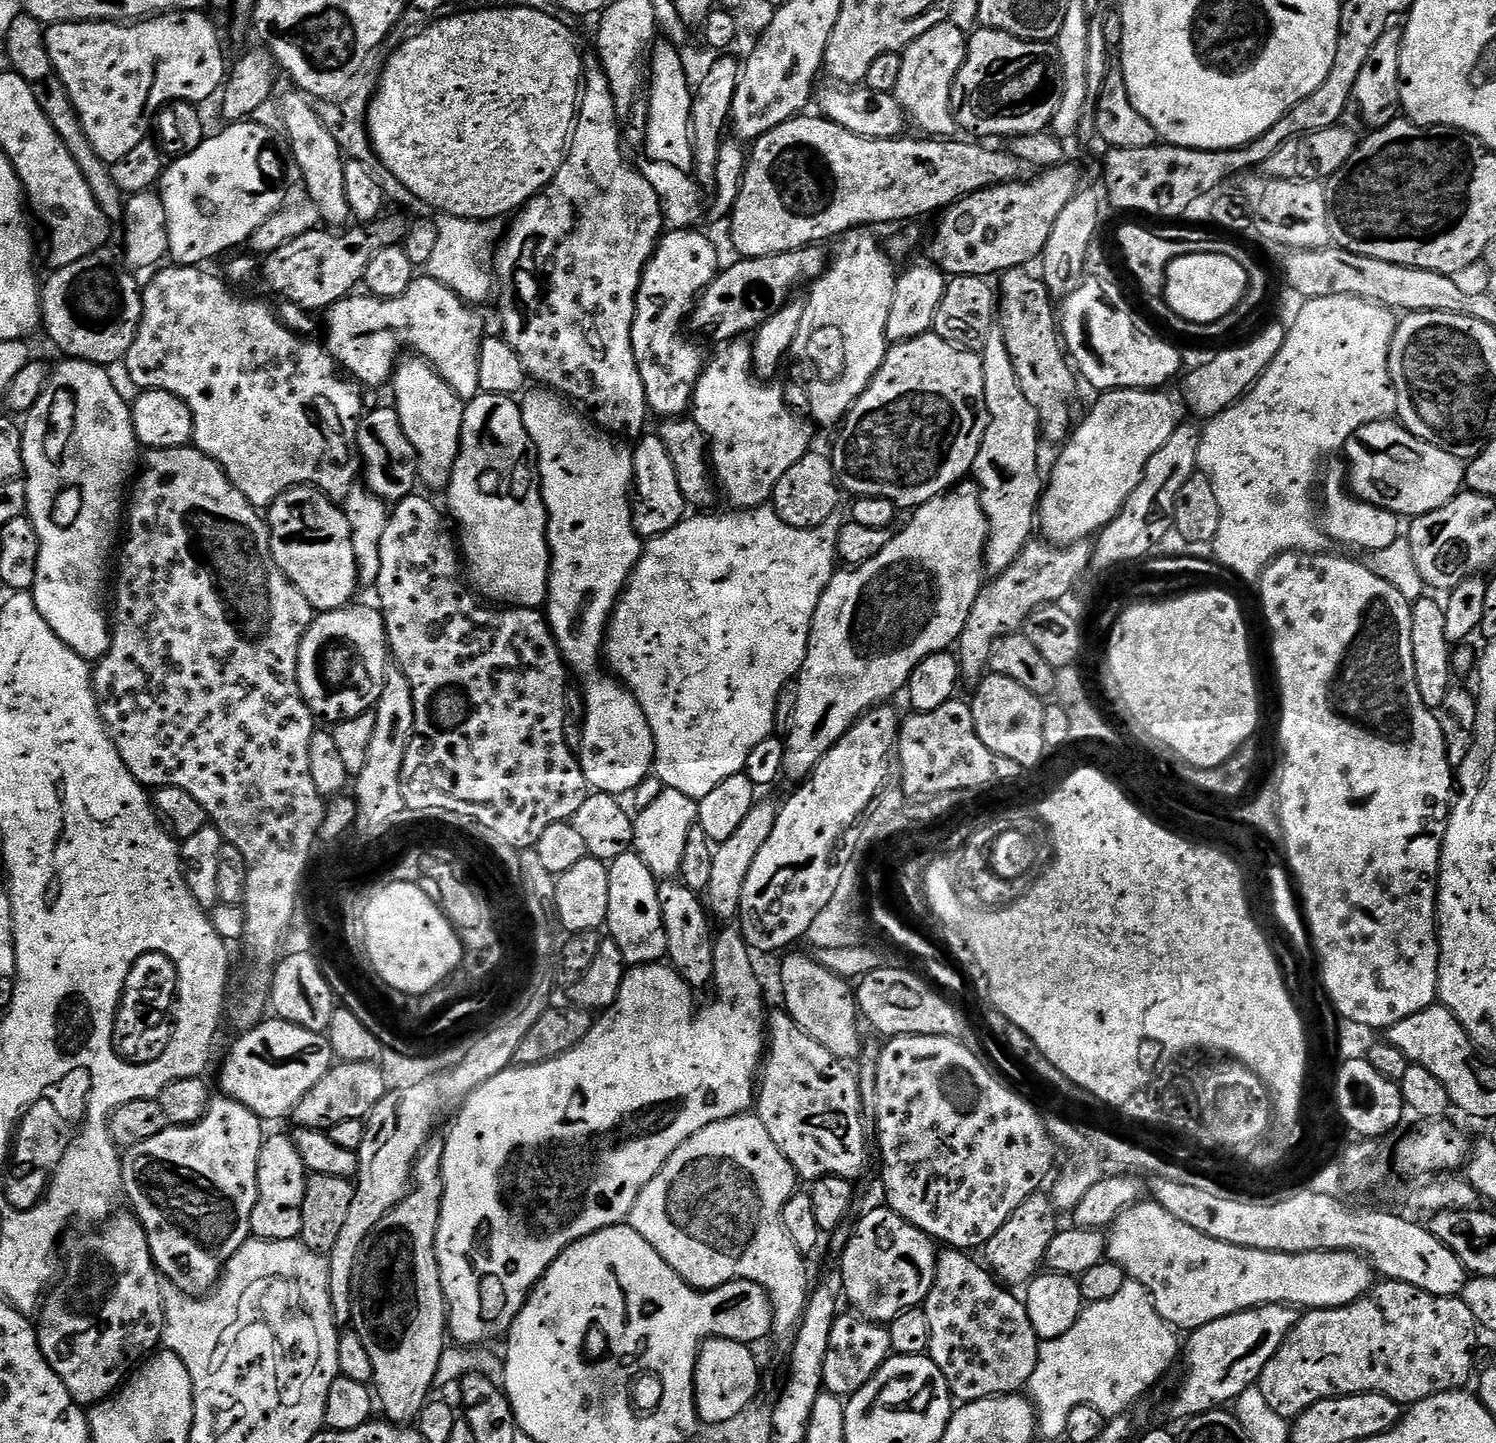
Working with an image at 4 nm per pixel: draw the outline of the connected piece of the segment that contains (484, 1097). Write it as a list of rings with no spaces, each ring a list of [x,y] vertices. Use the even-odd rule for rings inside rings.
[[[739,927],[729,928],[732,929],[728,932],[728,944],[717,943],[712,949],[712,978],[714,989],[716,988],[716,1001],[706,1005],[697,1016],[692,1009],[693,989],[676,973],[675,968],[664,962],[649,962],[629,967],[618,990],[618,998],[610,1008],[603,1009],[602,1015],[593,1023],[590,1034],[586,1034],[582,1042],[578,1042],[566,1054],[550,1062],[525,1068],[513,1066],[502,1070],[502,1074],[494,1074],[494,1078],[478,1086],[478,1090],[470,1093],[467,1100],[460,1105],[455,1113],[457,1116],[452,1129],[444,1136],[444,1157],[440,1160],[444,1193],[436,1227],[436,1258],[444,1300],[448,1304],[448,1330],[451,1339],[456,1339],[460,1346],[480,1346],[485,1342],[492,1342],[488,1340],[502,1335],[503,1332],[505,1335],[519,1317],[537,1282],[551,1269],[562,1250],[573,1247],[590,1234],[625,1223],[631,1217],[634,1202],[638,1202],[638,1194],[642,1194],[646,1182],[650,1182],[650,1178],[654,1178],[654,1174],[662,1170],[670,1154],[674,1154],[674,1150],[678,1150],[682,1142],[686,1142],[694,1134],[698,1134],[698,1130],[714,1122],[743,1116],[753,1107],[758,1091],[758,1073],[766,1055],[764,988],[756,977],[756,968],[752,965],[753,953],[740,935]]]

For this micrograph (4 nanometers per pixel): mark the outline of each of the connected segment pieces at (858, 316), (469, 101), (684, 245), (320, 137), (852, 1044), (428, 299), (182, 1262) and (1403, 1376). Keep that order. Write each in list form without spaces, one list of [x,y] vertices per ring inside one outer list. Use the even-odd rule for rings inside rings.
[[[855,230],[843,234],[839,241],[841,244],[836,248],[836,257],[833,260],[831,257],[824,273],[811,285],[812,293],[806,296],[802,322],[792,343],[790,356],[804,367],[808,375],[808,408],[812,411],[811,419],[819,427],[821,424],[828,428],[831,424],[836,426],[843,421],[866,386],[870,386],[874,374],[878,374],[890,347],[886,337],[887,319],[894,301],[898,272],[892,269],[893,261],[889,253],[876,241],[872,232],[875,231]]]
[[[493,6],[493,8],[480,8],[477,12],[460,12],[457,16],[441,15],[439,18],[433,19],[431,23],[424,27],[420,35],[416,38],[406,40],[402,45],[397,47],[392,53],[393,56],[389,58],[388,65],[384,68],[384,73],[380,76],[380,89],[377,90],[376,96],[371,97],[368,105],[367,113],[367,130],[368,137],[371,140],[372,150],[375,159],[380,159],[384,163],[384,168],[413,196],[416,200],[421,200],[424,204],[429,204],[430,207],[436,208],[437,213],[444,213],[446,215],[456,215],[462,219],[472,220],[500,220],[501,218],[508,218],[517,210],[524,207],[529,200],[534,196],[539,196],[540,191],[544,189],[548,183],[554,178],[554,174],[562,166],[564,157],[568,150],[572,129],[576,122],[576,114],[578,111],[578,97],[582,92],[582,55],[576,49],[576,40],[572,37],[572,28],[564,24],[560,20],[556,20],[550,14],[542,14],[542,10],[534,10],[533,8],[502,8]]]
[[[668,230],[661,235],[654,254],[644,267],[644,277],[636,295],[632,349],[638,374],[642,374],[648,410],[653,417],[683,417],[692,407],[692,395],[704,372],[706,355],[698,345],[684,340],[686,332],[682,321],[692,315],[701,292],[710,286],[721,267],[710,238],[703,231],[696,231]]]
[[[291,90],[278,100],[280,118],[283,131],[288,131],[288,144],[292,147],[292,160],[304,179],[304,188],[307,199],[318,206],[321,221],[329,229],[340,230],[352,220],[350,202],[346,202],[346,174],[344,166],[346,157],[338,144],[334,142],[325,117],[312,109],[313,101],[299,90]],[[312,103],[312,104],[311,104]],[[345,223],[345,224],[344,224]]]
[[[815,955],[787,956],[783,957],[785,960],[780,964],[780,988],[784,991],[783,1011],[788,1013],[788,1016],[801,1030],[810,1034],[810,1038],[814,1038],[814,1042],[826,1046],[826,1050],[830,1050],[830,1054],[834,1054],[837,1060],[841,1062],[855,1061],[862,1051],[862,1039],[860,1040],[860,1028],[856,1025],[858,1009],[853,985],[838,974],[826,970],[826,966],[822,966]]]
[[[420,274],[401,296],[393,300],[381,300],[371,294],[360,295],[347,296],[326,312],[326,351],[345,373],[353,372],[361,385],[387,385],[401,355],[399,352],[409,348],[409,353],[427,360],[435,368],[460,400],[467,402],[481,395],[480,324],[472,313],[475,311],[454,290],[428,275]]]
[[[213,1099],[209,1103],[204,1116],[198,1122],[169,1126],[166,1130],[162,1130],[162,1134],[154,1134],[154,1138],[150,1138],[147,1142],[138,1142],[138,1146],[127,1149],[123,1153],[120,1169],[123,1195],[128,1195],[128,1200],[132,1203],[133,1208],[131,1208],[131,1211],[136,1219],[140,1221],[140,1225],[143,1226],[144,1232],[148,1236],[150,1254],[152,1255],[152,1261],[156,1264],[157,1272],[167,1283],[169,1280],[176,1287],[175,1291],[177,1293],[193,1298],[207,1296],[215,1288],[224,1267],[228,1264],[228,1259],[252,1236],[252,1215],[254,1214],[254,1206],[258,1202],[258,1154],[262,1150],[266,1139],[265,1125],[260,1117],[254,1115],[249,1108],[239,1104],[237,1100],[219,1099]]]
[[[1384,1280],[1353,1304],[1305,1311],[1274,1358],[1266,1362],[1258,1387],[1267,1405],[1289,1422],[1318,1402],[1335,1396],[1361,1396],[1363,1392],[1382,1394],[1398,1405],[1411,1406],[1443,1392],[1459,1392],[1469,1387],[1472,1359],[1476,1356],[1476,1332],[1475,1316],[1464,1299],[1435,1296],[1406,1282]]]

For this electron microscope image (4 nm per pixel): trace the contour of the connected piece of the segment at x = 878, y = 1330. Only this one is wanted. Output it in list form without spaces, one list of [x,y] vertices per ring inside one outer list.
[[[859,1314],[837,1315],[830,1330],[830,1346],[826,1346],[826,1366],[822,1366],[824,1392],[833,1396],[847,1398],[853,1396],[893,1355],[892,1343],[887,1327],[874,1324]]]

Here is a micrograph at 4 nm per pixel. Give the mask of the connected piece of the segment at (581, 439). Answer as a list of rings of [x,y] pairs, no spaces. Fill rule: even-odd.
[[[543,386],[533,389],[533,392],[523,393],[524,400],[519,401],[519,406],[532,439],[534,456],[538,461],[540,490],[548,507],[548,625],[552,627],[552,636],[560,648],[565,665],[584,687],[584,737],[580,740],[580,748],[578,744],[578,759],[588,787],[620,798],[623,797],[624,788],[628,794],[632,794],[650,776],[656,758],[654,734],[650,730],[650,722],[646,722],[646,714],[642,714],[642,706],[615,675],[604,676],[605,669],[602,667],[608,621],[612,619],[612,611],[644,554],[642,537],[634,530],[632,521],[632,448],[597,428],[591,419],[581,415],[559,392]]]

